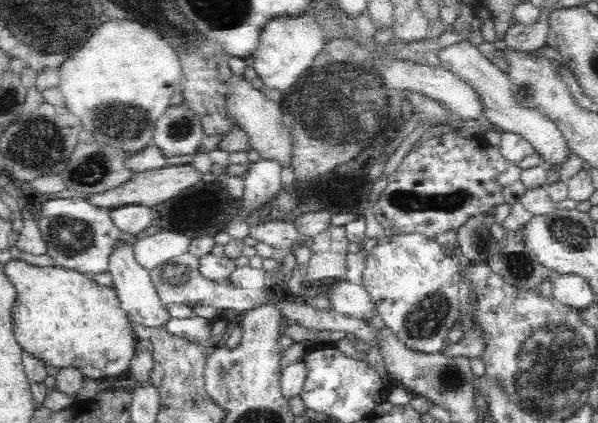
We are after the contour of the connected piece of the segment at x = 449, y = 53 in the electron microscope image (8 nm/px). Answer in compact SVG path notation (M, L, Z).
M468 40L440 49L437 54L441 68L451 71L458 80L470 86L483 108L482 117L494 126L500 127L502 132L517 133L525 137L540 155L551 161L562 163L566 159L566 142L556 125L536 111L525 111L518 102L510 96L510 80L506 70L499 68L496 60L486 57L479 47L474 47Z

